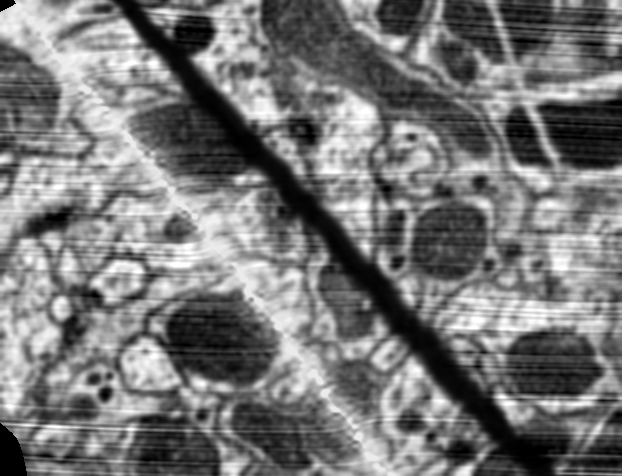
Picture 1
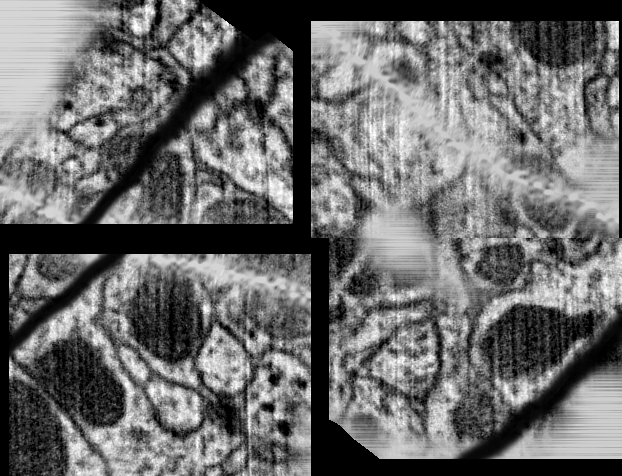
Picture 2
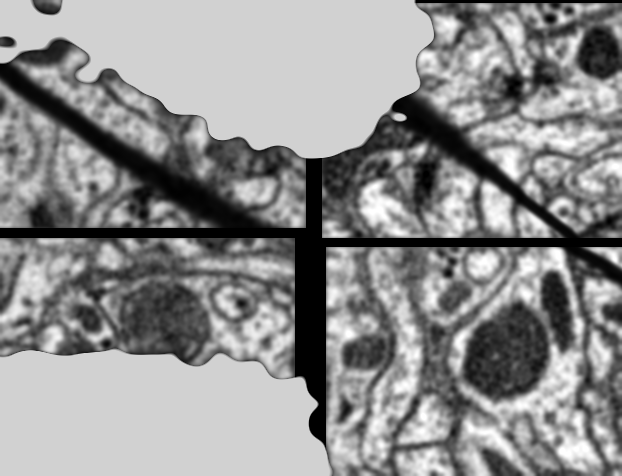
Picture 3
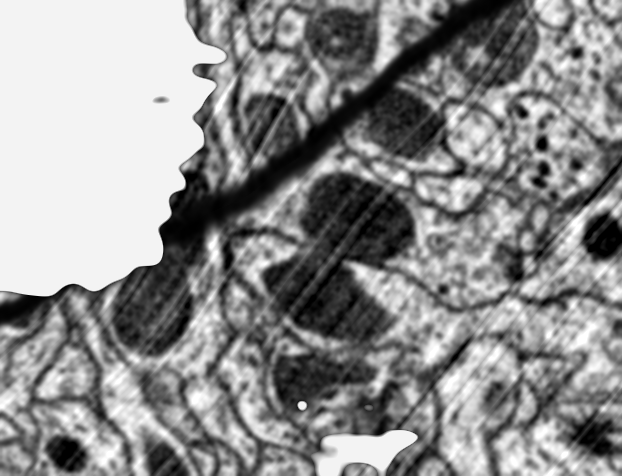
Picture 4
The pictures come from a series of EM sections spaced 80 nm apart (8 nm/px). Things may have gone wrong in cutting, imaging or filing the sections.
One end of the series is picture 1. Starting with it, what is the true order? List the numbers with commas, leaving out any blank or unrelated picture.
1, 2, 4, 3

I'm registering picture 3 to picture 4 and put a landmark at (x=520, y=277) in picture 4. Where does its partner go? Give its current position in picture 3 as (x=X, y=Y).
(x=521, y=100)

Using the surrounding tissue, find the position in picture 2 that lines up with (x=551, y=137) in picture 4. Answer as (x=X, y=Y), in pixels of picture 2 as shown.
(x=291, y=399)

